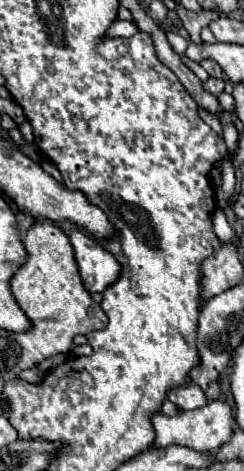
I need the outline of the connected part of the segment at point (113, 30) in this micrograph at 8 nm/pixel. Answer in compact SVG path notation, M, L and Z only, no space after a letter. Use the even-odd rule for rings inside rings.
M115 21L107 29L107 39L111 39L111 37L133 37L137 31L139 29L131 21Z

